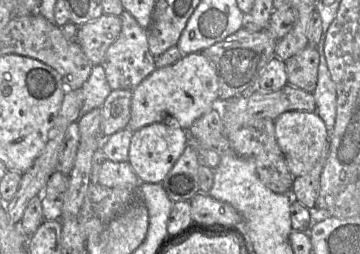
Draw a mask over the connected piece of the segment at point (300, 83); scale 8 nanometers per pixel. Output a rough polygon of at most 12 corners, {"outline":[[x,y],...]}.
{"outline":[[309,45],[285,60],[287,84],[313,93],[318,51]]}

